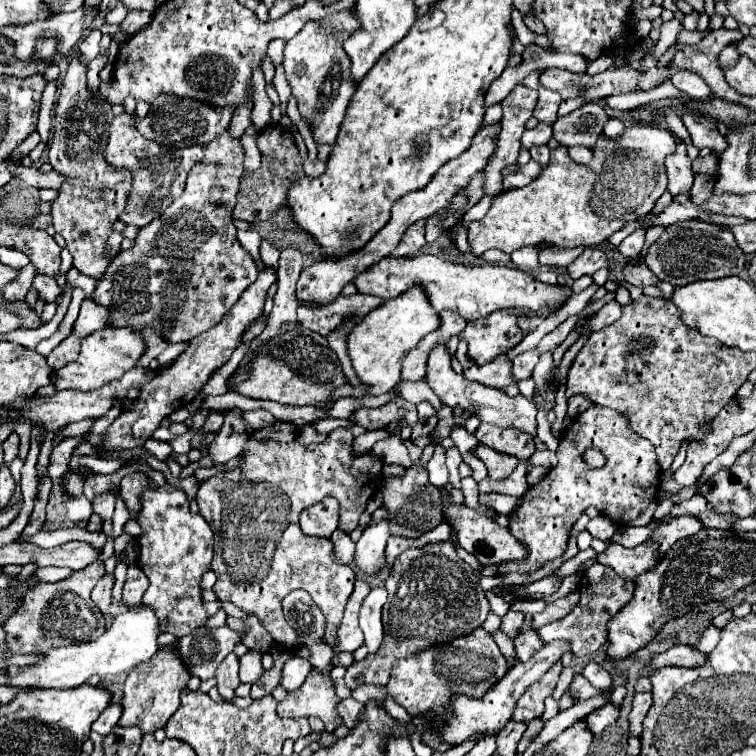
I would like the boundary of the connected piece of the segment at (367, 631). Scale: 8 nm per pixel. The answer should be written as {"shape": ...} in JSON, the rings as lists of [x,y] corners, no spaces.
{"shape":[[[377,587],[372,589],[364,598],[362,610],[360,610],[360,628],[366,636],[368,652],[374,654],[382,642],[382,606],[386,604],[388,592],[386,588]]]}

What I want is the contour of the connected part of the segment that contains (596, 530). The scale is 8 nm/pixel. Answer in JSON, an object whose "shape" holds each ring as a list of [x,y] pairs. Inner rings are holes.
{"shape":[[[600,514],[600,516],[596,516],[594,520],[588,522],[586,530],[588,530],[594,538],[600,538],[600,540],[608,542],[608,540],[612,538],[612,534],[616,532],[616,524],[614,524],[612,520],[608,520],[608,516]]]}

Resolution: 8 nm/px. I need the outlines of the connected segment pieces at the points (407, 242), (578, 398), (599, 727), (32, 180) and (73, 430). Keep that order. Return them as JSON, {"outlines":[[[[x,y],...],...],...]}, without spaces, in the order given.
{"outlines":[[[[418,220],[416,224],[412,224],[400,244],[396,246],[396,250],[392,252],[392,256],[412,256],[412,254],[418,254],[424,246],[426,246],[426,240],[424,240],[424,226],[426,226],[426,220]]],[[[574,394],[568,398],[568,418],[576,418],[580,412],[584,412],[588,406],[594,406],[594,402],[582,394]]],[[[608,702],[608,704],[596,708],[594,712],[590,712],[590,714],[584,718],[584,722],[588,724],[588,728],[590,728],[592,734],[600,734],[600,732],[602,732],[608,724],[612,724],[618,716],[619,708]]],[[[20,166],[20,168],[14,168],[12,174],[36,188],[60,188],[60,184],[64,184],[64,176],[60,176],[60,172],[56,172],[56,170],[42,172],[42,170]]],[[[82,420],[82,422],[76,422],[76,424],[68,424],[68,428],[62,430],[62,434],[58,436],[58,440],[54,442],[54,446],[60,442],[60,438],[66,438],[66,436],[78,436],[78,434],[86,434],[92,426],[94,426],[96,420]]]]}

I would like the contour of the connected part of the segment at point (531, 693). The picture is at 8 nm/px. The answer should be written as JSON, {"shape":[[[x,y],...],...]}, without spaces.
{"shape":[[[558,662],[558,664],[554,664],[554,666],[544,674],[544,678],[540,678],[536,684],[532,684],[532,686],[522,694],[522,698],[520,698],[518,704],[516,704],[514,716],[512,716],[516,722],[528,724],[530,720],[542,716],[542,712],[544,712],[544,700],[546,700],[548,696],[552,696],[560,672],[562,672],[562,664]]]}

